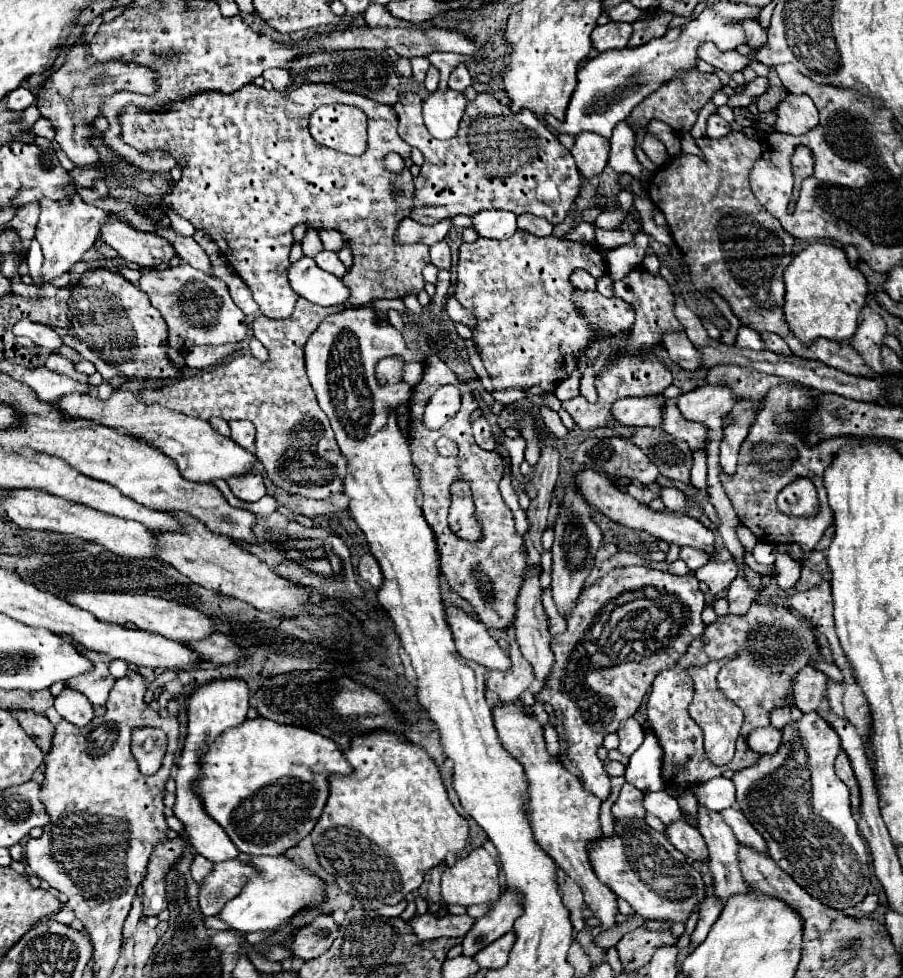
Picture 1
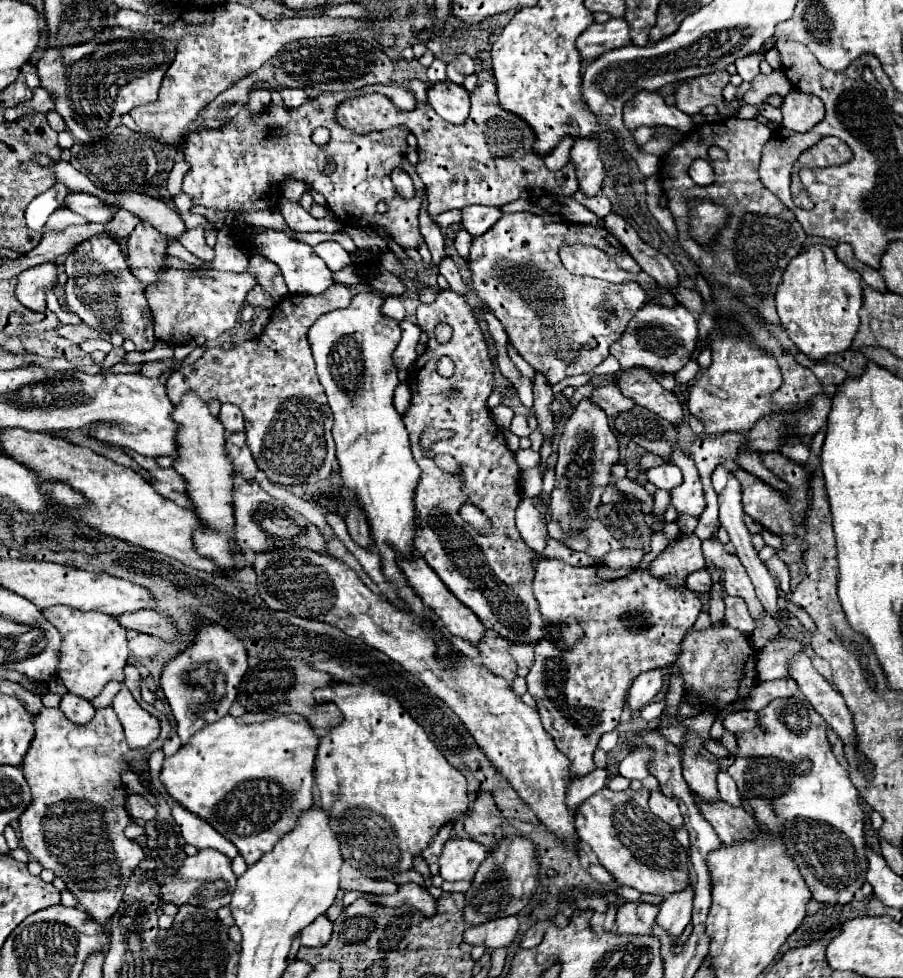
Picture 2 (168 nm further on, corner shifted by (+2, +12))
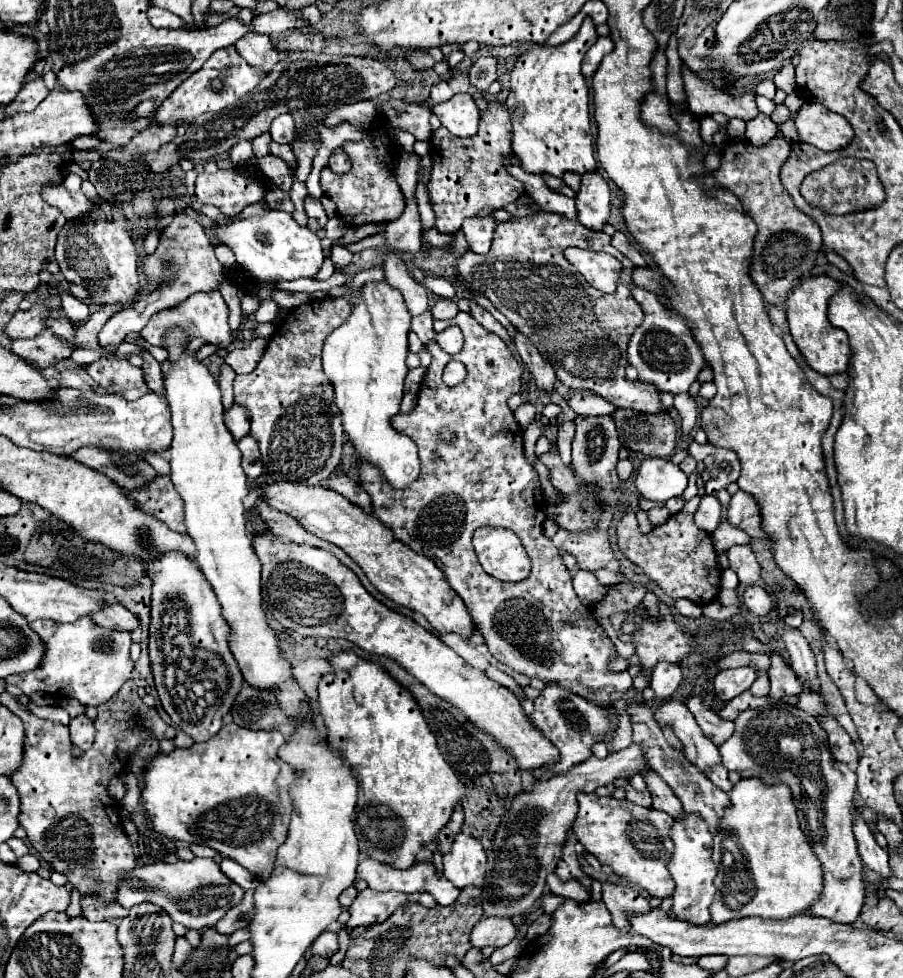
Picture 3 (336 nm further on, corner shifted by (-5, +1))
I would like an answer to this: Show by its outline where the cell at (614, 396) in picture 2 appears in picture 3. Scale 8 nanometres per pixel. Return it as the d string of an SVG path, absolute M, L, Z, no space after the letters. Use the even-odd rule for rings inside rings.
M589 390L573 392L569 396L567 404L575 414L581 414L581 416L603 416L603 414L613 414L617 410L607 400L603 400L601 396L593 394Z

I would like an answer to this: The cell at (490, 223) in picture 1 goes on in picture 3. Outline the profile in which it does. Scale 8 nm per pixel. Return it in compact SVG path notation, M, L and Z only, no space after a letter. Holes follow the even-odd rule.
M491 216L485 218L467 218L463 222L463 232L467 236L469 248L477 254L487 254L491 248L491 240L493 240L493 232L495 232L495 220Z

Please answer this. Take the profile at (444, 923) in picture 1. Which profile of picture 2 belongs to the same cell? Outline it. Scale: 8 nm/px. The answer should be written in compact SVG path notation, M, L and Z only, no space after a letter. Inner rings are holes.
M414 883L400 885L398 893L394 893L394 895L380 895L378 903L386 905L386 907L410 905L410 907L416 907L426 917L434 917L436 909L438 909L438 899L432 897L426 891L426 887L420 887L420 885L414 885Z

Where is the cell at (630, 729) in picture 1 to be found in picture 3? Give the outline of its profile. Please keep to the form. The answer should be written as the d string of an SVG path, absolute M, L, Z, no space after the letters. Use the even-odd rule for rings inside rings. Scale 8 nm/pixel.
M667 662L657 664L651 678L651 688L655 690L657 700L667 700L679 686L681 678L683 678L683 672L679 664L667 664Z

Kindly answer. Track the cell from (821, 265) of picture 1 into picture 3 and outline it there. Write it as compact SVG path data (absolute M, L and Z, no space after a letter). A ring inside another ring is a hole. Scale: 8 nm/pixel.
M813 276L803 280L799 286L793 288L787 300L787 322L789 322L789 332L799 348L799 352L805 356L807 364L825 376L831 374L841 374L849 366L849 338L845 330L835 328L827 320L827 302L829 298L839 290L839 280L831 276Z

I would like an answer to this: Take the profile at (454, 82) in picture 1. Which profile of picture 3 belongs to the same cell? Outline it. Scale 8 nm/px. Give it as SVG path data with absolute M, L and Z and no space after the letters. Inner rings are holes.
M493 54L479 56L469 70L471 84L475 84L481 92L487 92L489 86L497 80L497 62L499 58L495 58Z

